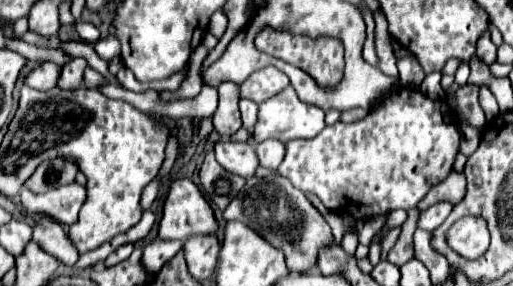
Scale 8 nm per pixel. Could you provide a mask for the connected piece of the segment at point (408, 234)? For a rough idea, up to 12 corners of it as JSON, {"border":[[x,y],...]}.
{"border":[[421,210],[407,214],[401,236],[387,260],[403,266],[413,256],[413,232]]}

